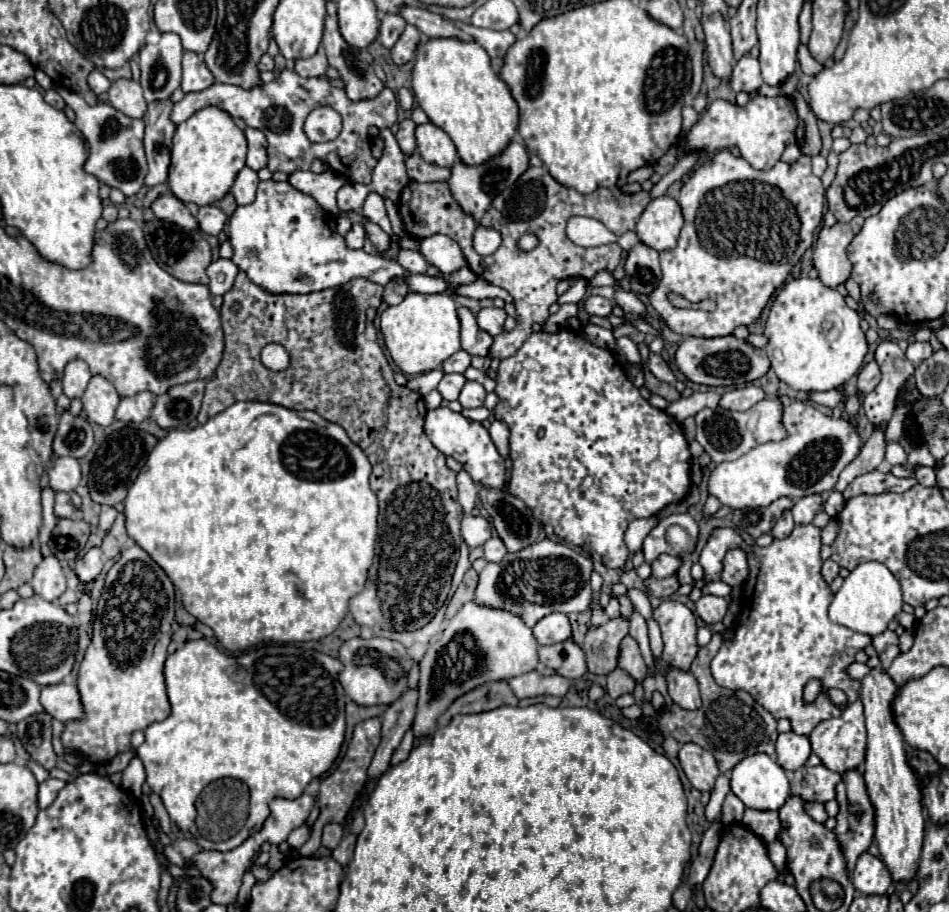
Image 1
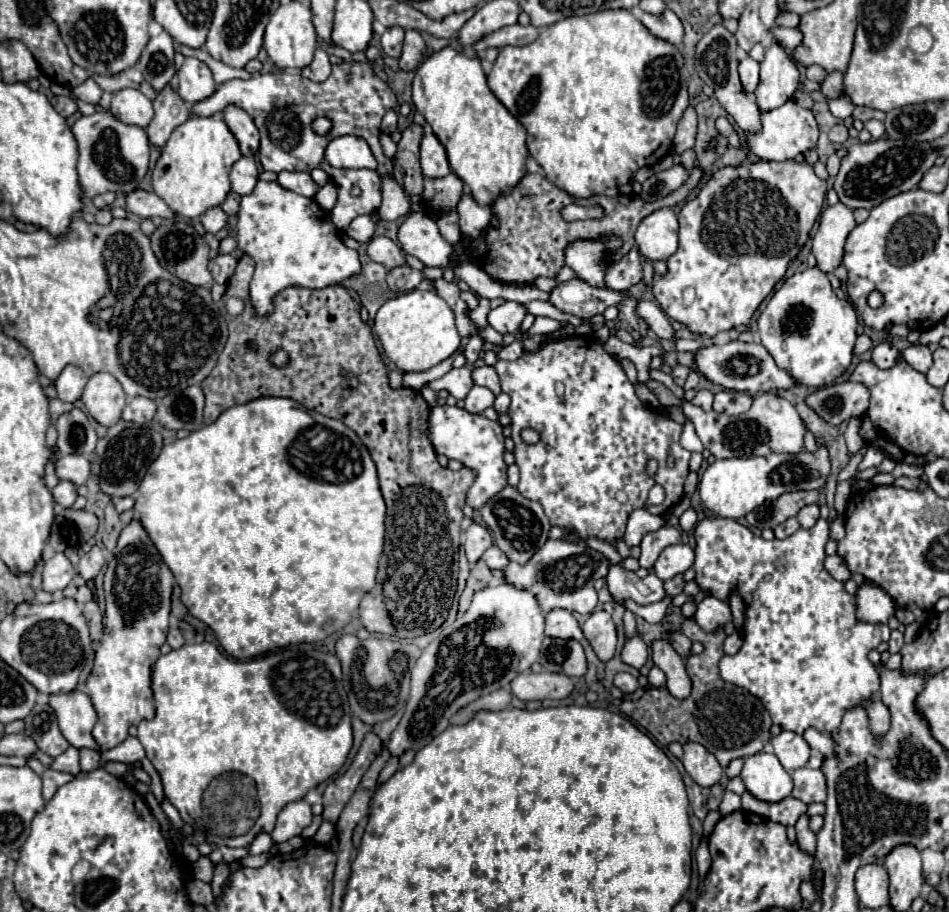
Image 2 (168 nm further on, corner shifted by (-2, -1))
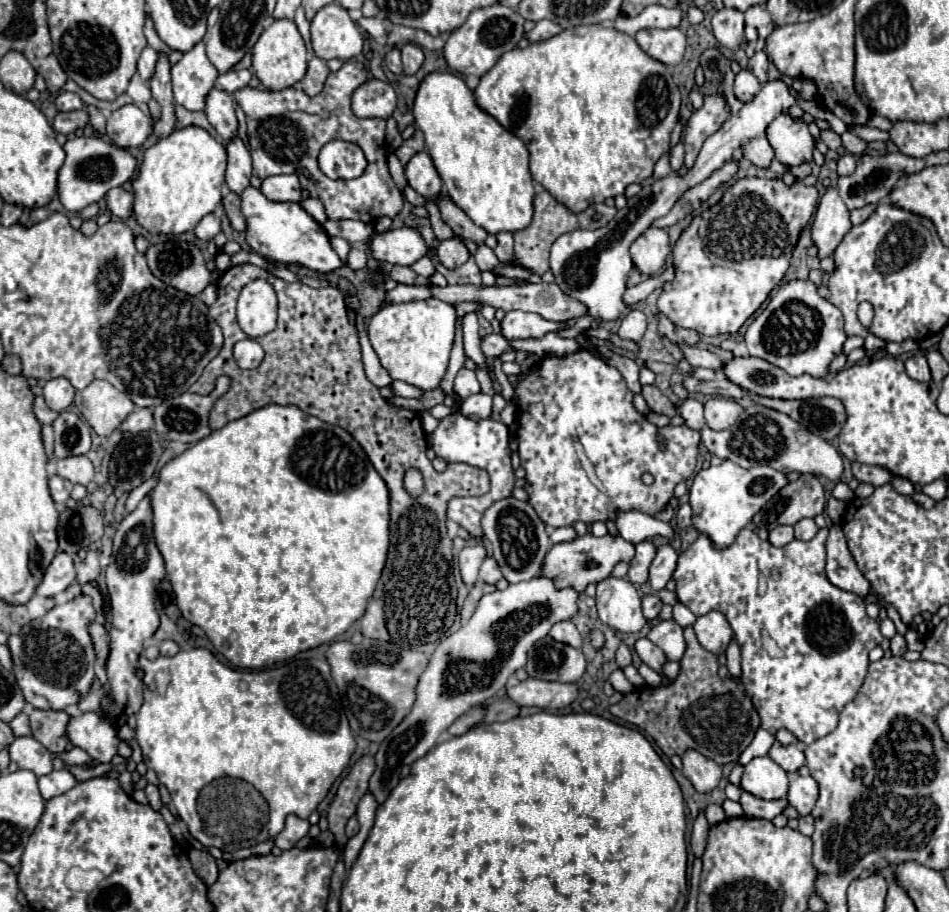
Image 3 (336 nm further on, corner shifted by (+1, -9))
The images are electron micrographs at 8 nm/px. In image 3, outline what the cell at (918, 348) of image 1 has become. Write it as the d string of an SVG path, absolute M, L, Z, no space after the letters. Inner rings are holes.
M911 355L905 359L905 371L911 379L917 381L931 381L931 373L929 373L929 365L925 355Z

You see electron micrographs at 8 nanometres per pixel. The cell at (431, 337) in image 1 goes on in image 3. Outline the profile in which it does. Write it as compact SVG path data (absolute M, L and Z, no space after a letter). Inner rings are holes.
M441 299L393 303L379 309L379 313L369 321L367 333L381 365L393 379L429 391L437 389L441 377L445 375L455 341L455 319L455 307L443 303Z

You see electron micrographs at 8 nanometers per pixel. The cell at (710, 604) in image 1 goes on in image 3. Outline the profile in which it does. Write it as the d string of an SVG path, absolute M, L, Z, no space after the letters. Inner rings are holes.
M709 611L707 615L697 617L697 621L693 623L693 629L697 633L699 643L715 655L723 653L733 637L729 621L719 611Z

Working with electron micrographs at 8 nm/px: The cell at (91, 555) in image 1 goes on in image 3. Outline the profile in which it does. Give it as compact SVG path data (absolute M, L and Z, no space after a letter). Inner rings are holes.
M89 551L87 557L77 565L77 581L81 585L85 583L93 583L101 573L101 567L99 567L99 557L95 551Z

